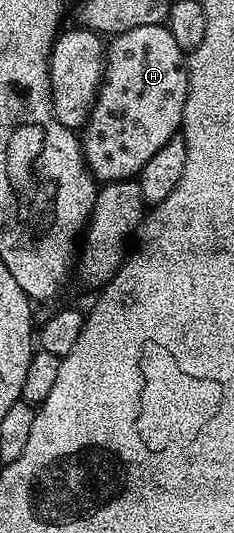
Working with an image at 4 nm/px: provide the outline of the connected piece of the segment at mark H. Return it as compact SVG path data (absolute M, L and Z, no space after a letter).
M167 24L131 27L131 31L116 34L108 42L101 70L101 85L97 88L93 109L79 133L85 166L98 182L136 178L143 163L147 163L147 159L151 159L151 155L155 155L155 151L159 151L163 143L178 136L183 107L187 103L188 86L187 54L179 49Z

